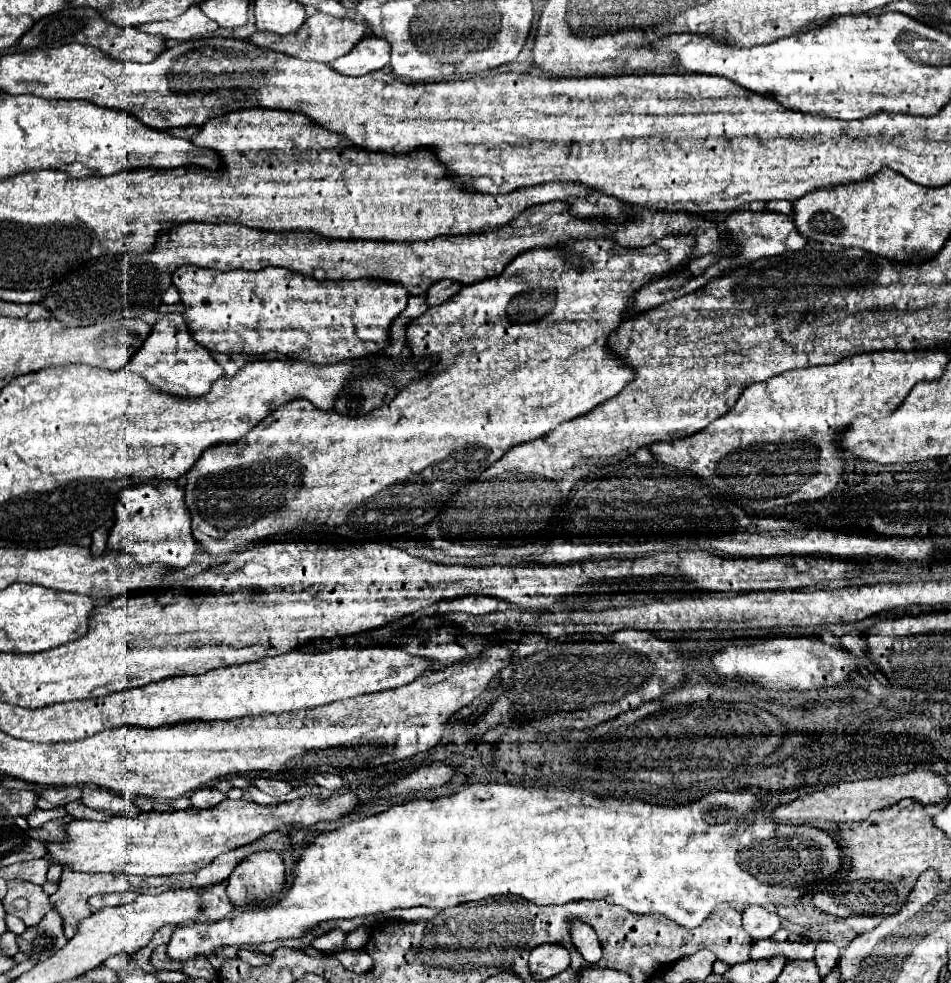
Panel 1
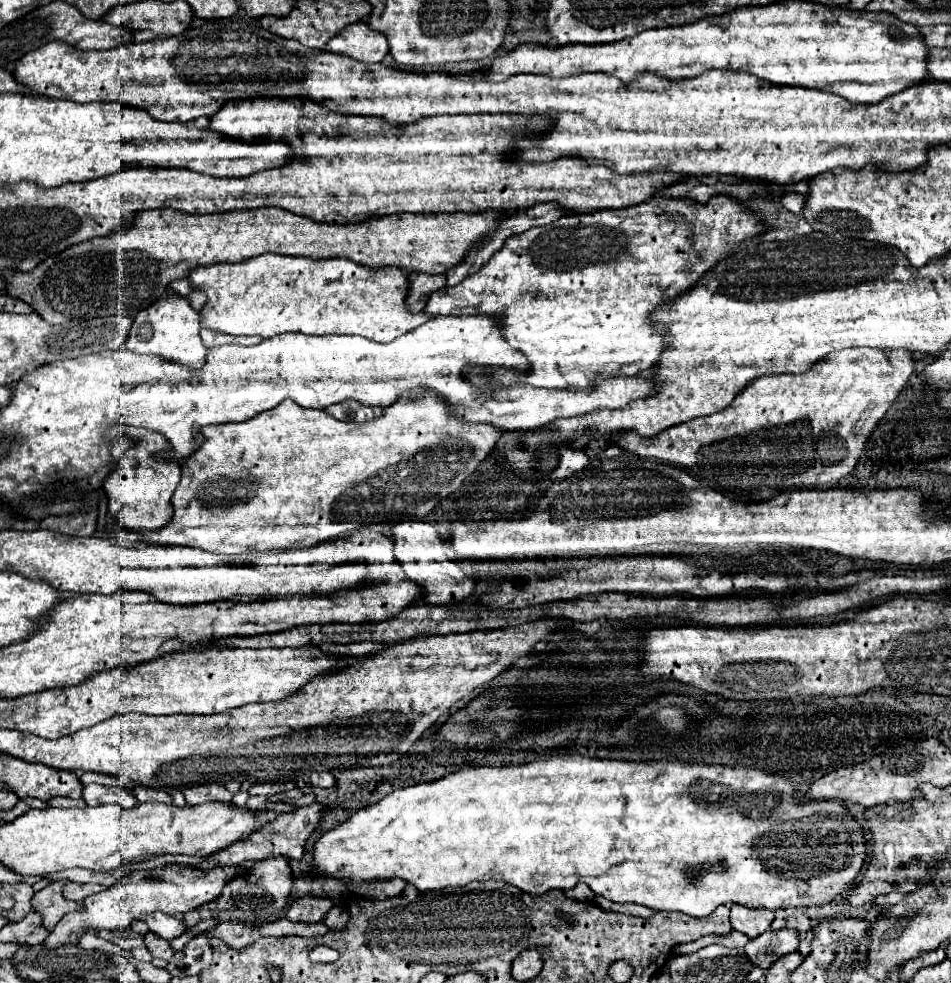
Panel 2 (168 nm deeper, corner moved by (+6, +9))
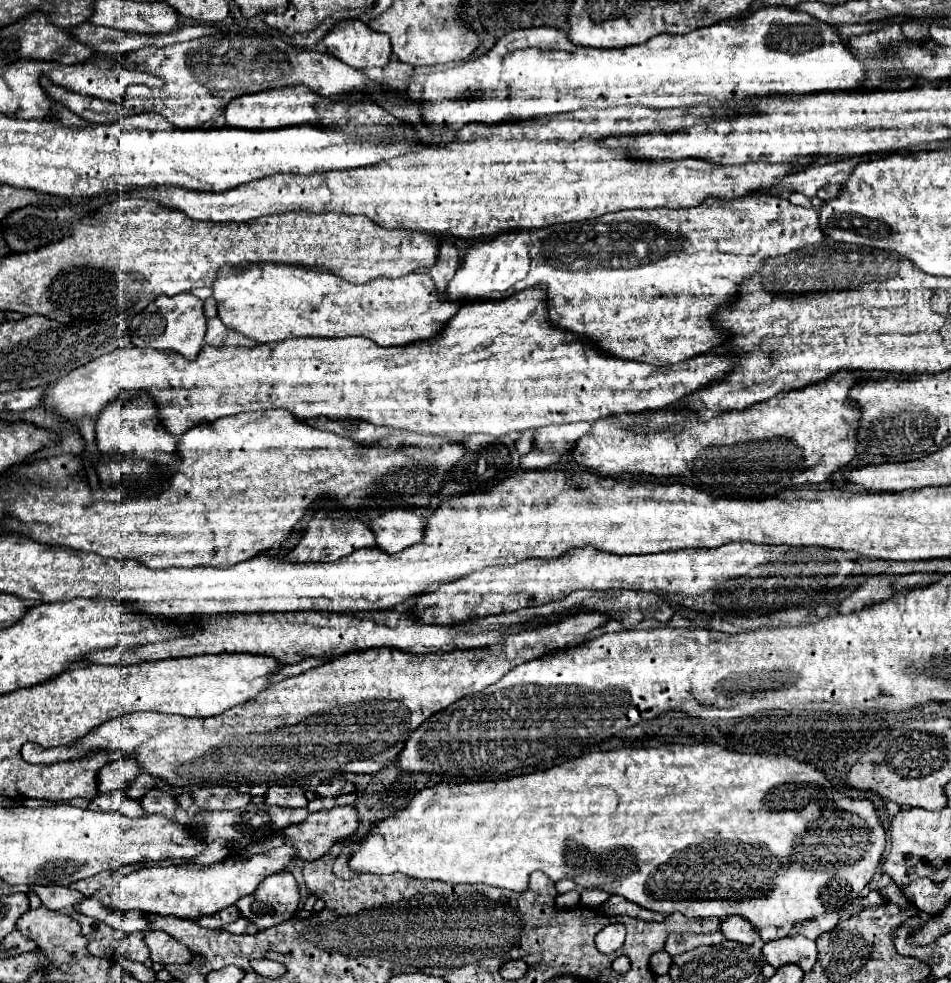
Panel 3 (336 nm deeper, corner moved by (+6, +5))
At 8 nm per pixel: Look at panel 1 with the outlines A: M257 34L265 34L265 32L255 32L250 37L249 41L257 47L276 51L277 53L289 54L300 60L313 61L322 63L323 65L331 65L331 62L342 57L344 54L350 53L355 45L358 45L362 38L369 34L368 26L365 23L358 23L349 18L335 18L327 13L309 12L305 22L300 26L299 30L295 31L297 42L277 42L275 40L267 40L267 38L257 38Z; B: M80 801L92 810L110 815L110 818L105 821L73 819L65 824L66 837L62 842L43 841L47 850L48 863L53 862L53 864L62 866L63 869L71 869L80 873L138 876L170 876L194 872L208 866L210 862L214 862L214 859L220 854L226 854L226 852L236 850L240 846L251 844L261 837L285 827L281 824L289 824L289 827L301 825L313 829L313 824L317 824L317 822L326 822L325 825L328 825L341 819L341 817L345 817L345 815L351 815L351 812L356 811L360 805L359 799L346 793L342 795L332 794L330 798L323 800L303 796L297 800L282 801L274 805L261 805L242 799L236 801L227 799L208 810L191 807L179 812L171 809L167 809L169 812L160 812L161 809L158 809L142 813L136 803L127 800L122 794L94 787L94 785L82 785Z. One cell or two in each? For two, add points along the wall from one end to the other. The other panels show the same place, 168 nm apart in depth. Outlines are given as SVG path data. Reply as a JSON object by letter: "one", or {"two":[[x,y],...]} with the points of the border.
{"A":"one","B":{"two":[[141,813],[139,812],[133,816],[122,814],[110,815]]}}

